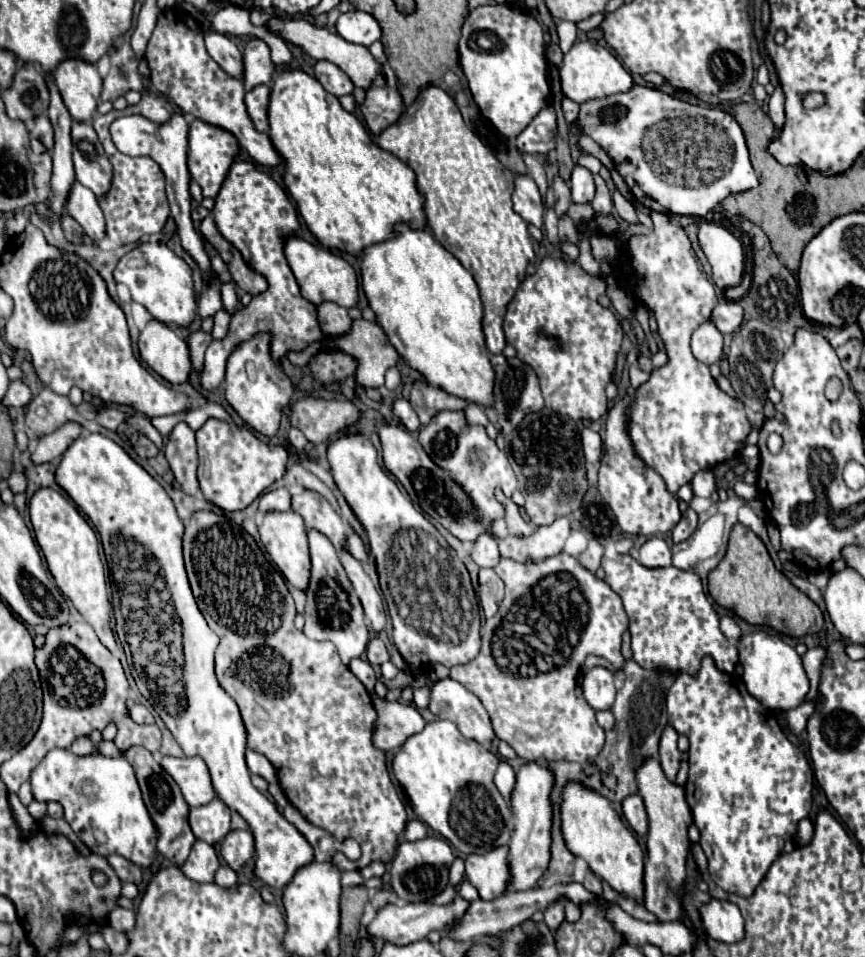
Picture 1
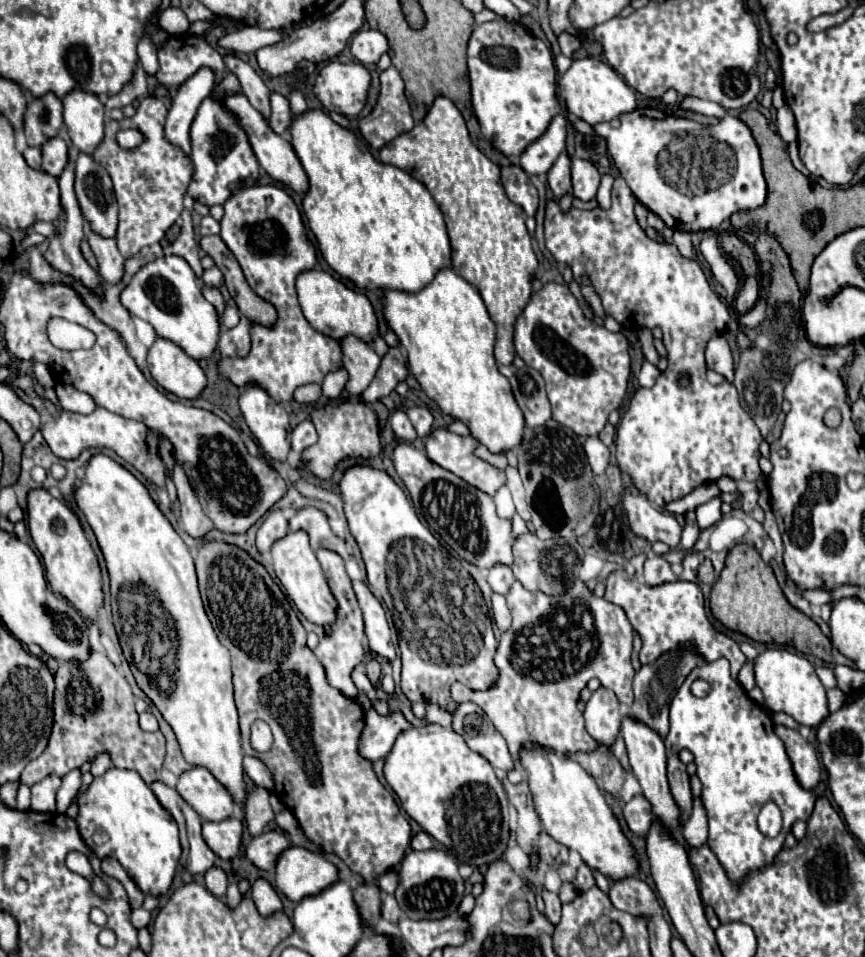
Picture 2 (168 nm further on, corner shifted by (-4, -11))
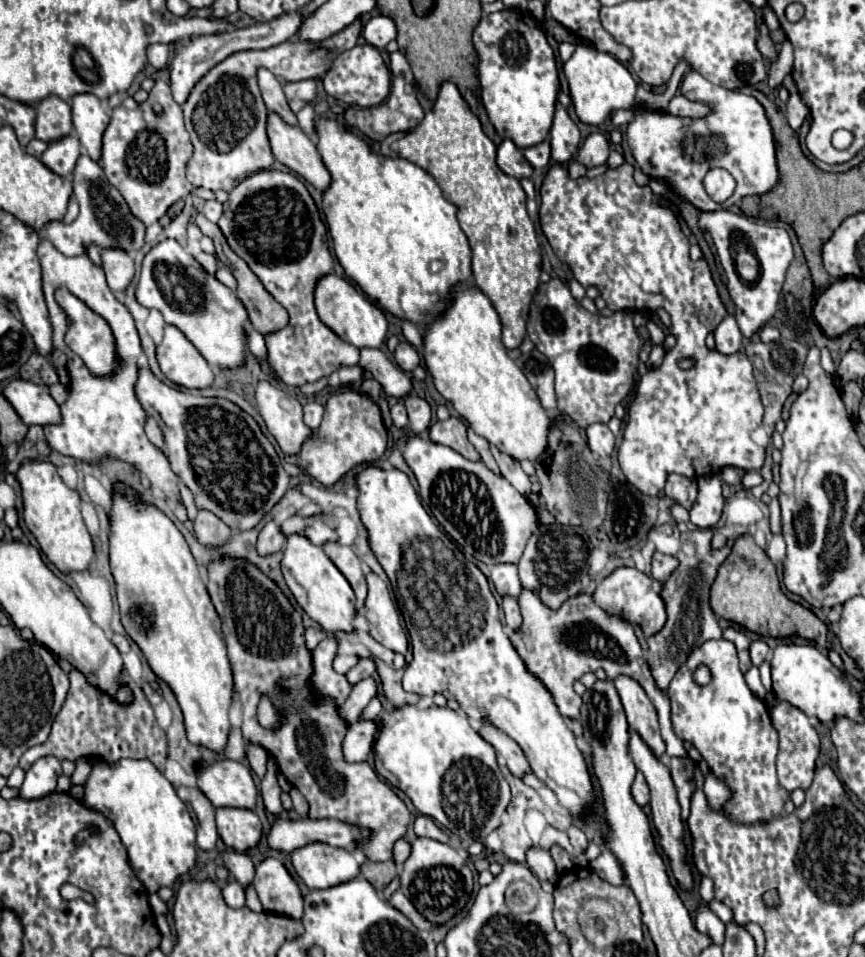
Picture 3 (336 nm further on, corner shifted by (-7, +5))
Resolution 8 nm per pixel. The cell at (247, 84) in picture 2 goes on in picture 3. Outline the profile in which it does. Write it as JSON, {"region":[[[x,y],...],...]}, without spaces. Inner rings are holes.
{"region":[[[260,68],[258,70],[258,84],[260,84],[262,98],[264,98],[266,106],[268,106],[268,110],[278,114],[286,124],[298,126],[296,114],[290,110],[290,106],[286,102],[286,96],[282,92],[282,84],[276,80],[276,76],[272,72],[268,72],[266,68]]]}

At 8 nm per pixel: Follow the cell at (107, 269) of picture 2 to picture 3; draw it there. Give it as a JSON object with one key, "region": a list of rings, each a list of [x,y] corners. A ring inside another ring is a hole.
{"region":[[[102,250],[102,268],[106,272],[108,286],[114,294],[122,296],[134,278],[134,262],[124,250]]]}

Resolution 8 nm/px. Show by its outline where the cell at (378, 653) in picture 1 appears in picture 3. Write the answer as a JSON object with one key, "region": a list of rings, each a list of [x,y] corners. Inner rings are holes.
{"region":[[[362,658],[362,660],[352,668],[352,670],[348,670],[348,672],[346,672],[346,678],[348,678],[348,680],[350,680],[350,684],[354,686],[354,684],[358,684],[360,680],[370,678],[374,672],[376,672],[374,662],[372,662],[372,660],[368,660],[368,658]]]}

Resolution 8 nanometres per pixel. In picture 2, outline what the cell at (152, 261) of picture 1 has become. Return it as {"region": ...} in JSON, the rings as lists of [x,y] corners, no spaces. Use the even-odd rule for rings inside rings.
{"region":[[[163,256],[147,262],[121,292],[121,304],[131,312],[131,316],[149,322],[157,336],[175,342],[191,358],[209,358],[215,350],[219,338],[219,322],[213,304],[209,304],[199,286],[197,276],[191,266],[179,256]]]}

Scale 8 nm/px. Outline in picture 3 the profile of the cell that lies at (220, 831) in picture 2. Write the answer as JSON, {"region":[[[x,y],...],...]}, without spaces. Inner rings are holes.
{"region":[[[216,808],[218,834],[226,848],[246,852],[262,838],[262,822],[252,810],[244,808]]]}

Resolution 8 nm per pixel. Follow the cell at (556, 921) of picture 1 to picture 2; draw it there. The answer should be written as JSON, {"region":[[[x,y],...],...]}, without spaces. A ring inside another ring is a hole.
{"region":[[[543,890],[541,896],[545,900],[545,916],[547,916],[547,920],[553,926],[557,926],[559,920],[561,920],[561,900],[559,900],[559,896],[549,892],[549,890]]]}

